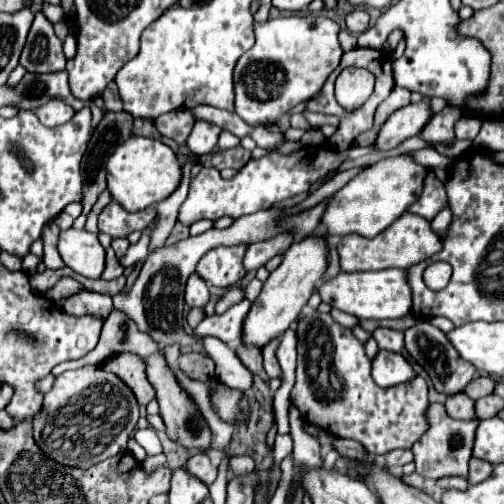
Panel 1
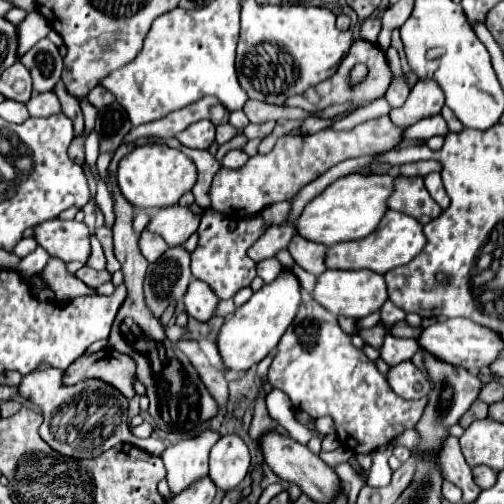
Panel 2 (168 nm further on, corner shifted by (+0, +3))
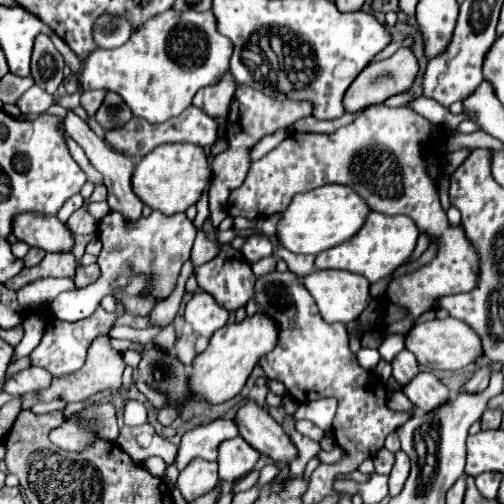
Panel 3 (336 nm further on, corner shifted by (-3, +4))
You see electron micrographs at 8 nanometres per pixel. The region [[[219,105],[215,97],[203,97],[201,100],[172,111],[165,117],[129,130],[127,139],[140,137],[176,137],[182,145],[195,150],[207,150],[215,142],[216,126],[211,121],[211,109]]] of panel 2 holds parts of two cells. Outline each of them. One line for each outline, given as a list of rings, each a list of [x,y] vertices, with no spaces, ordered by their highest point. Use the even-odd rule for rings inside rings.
[[[203,97],[201,100],[185,106],[185,108],[172,111],[165,117],[157,119],[138,127],[132,127],[129,130],[127,139],[140,139],[140,137],[160,137],[169,139],[176,137],[177,133],[181,133],[184,129],[189,128],[189,125],[197,123],[201,120],[211,121],[211,109],[219,105],[219,101],[215,97]]]
[[[209,120],[197,121],[176,135],[182,145],[195,150],[209,149],[215,138],[216,126]]]

